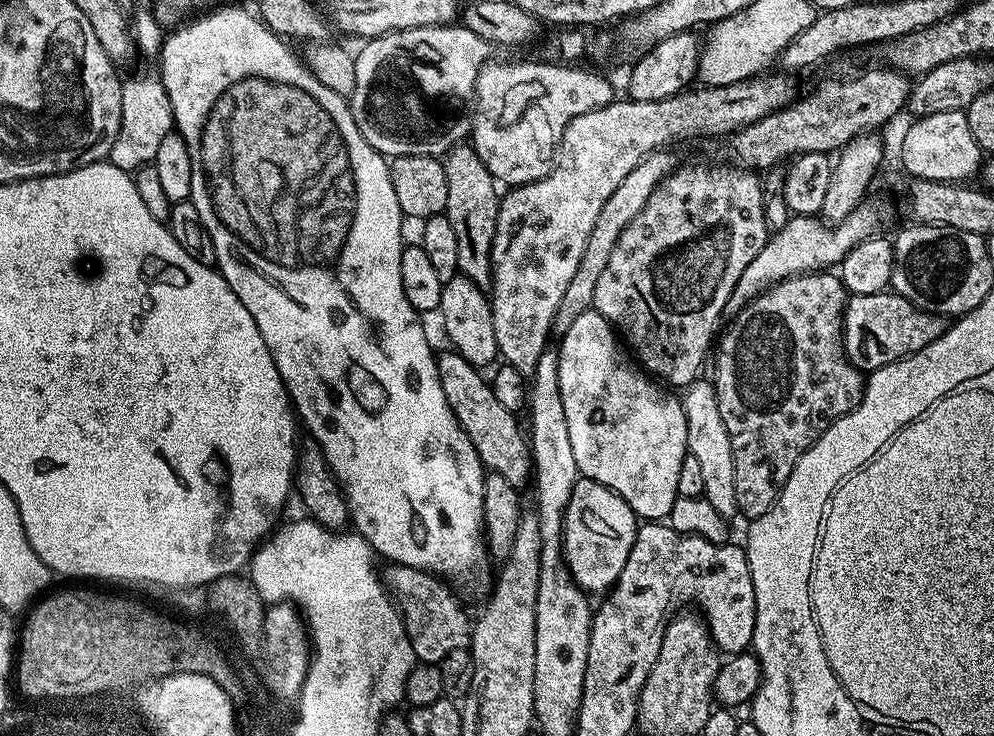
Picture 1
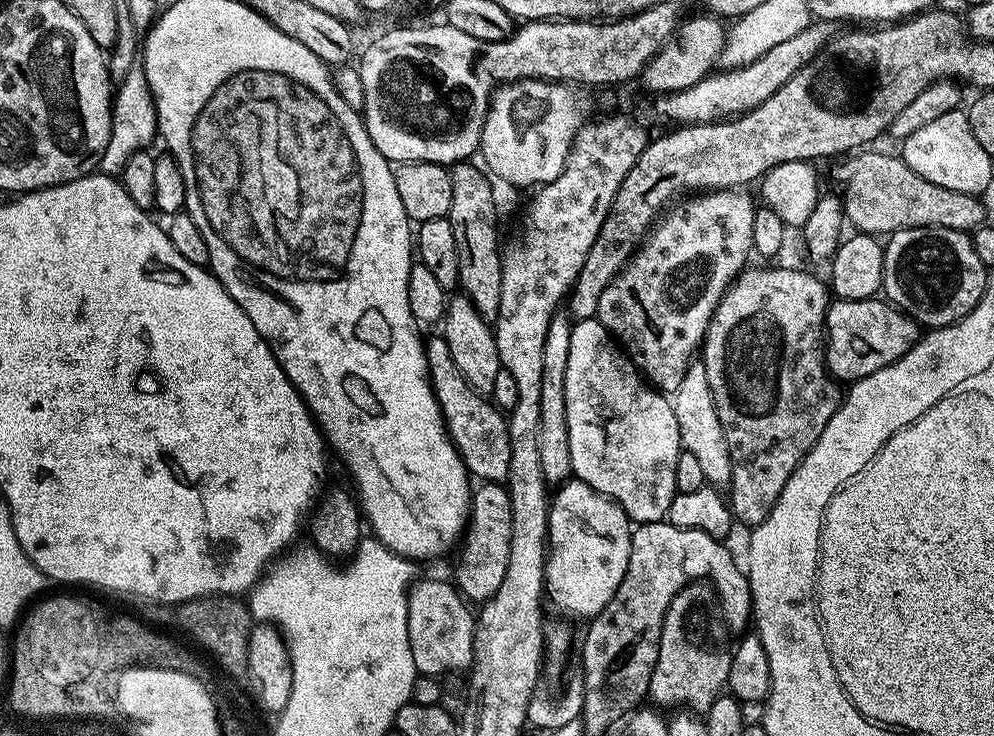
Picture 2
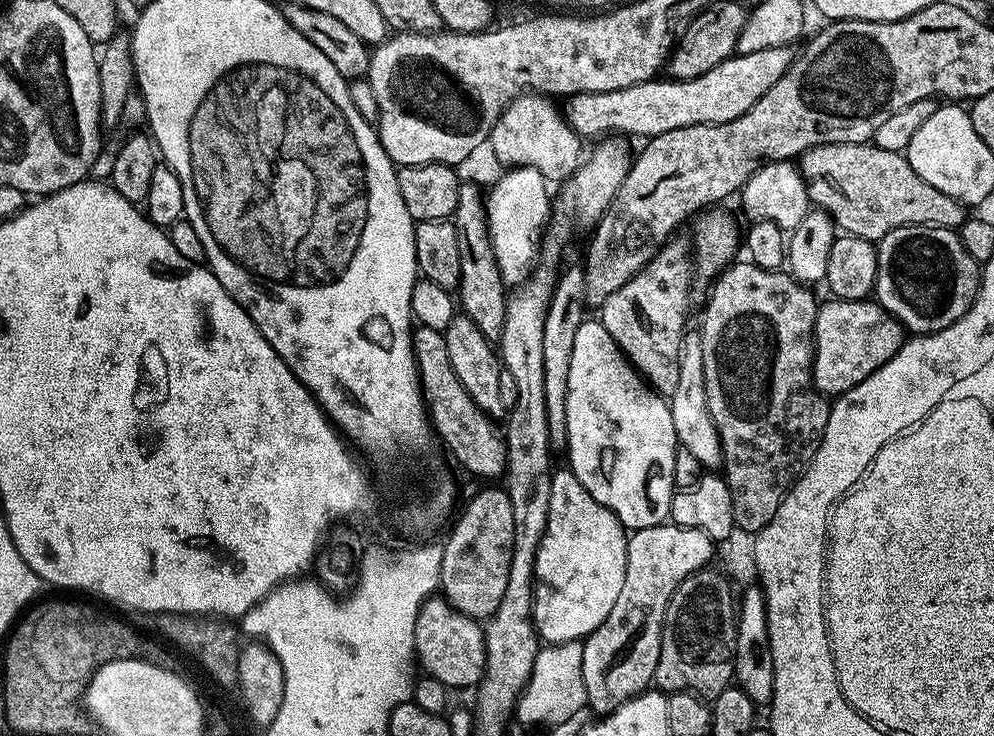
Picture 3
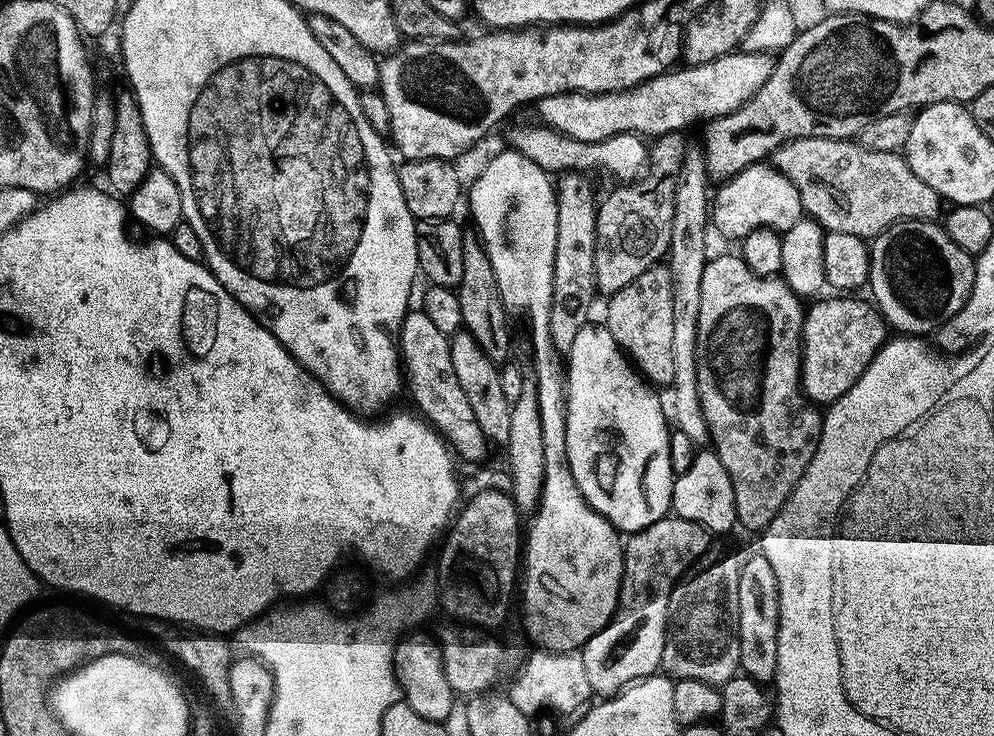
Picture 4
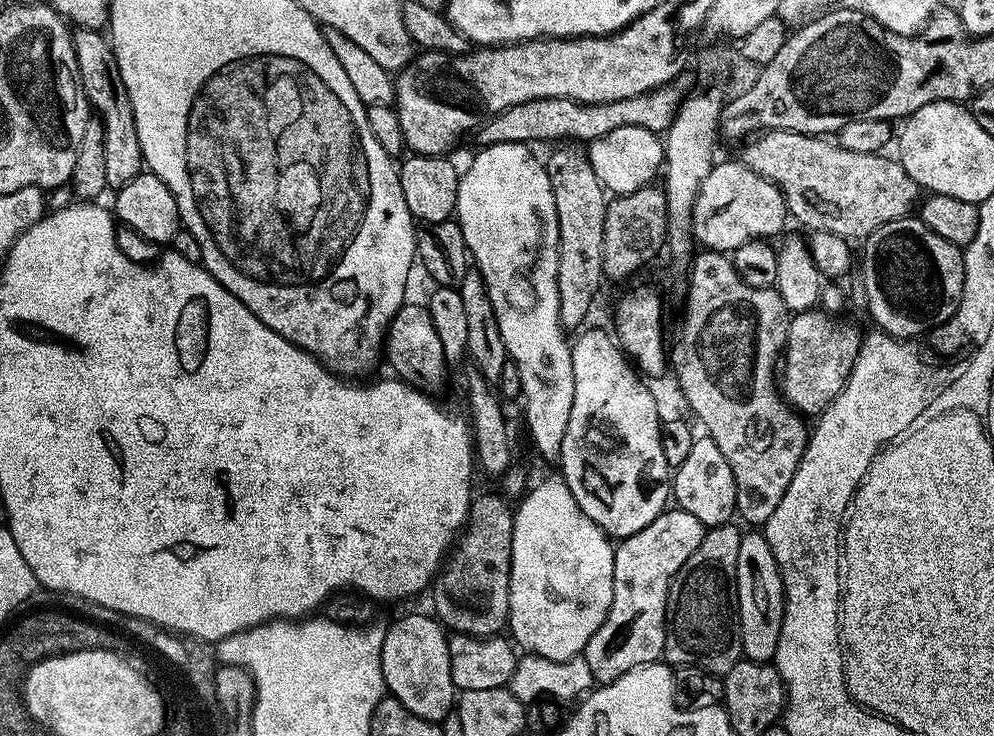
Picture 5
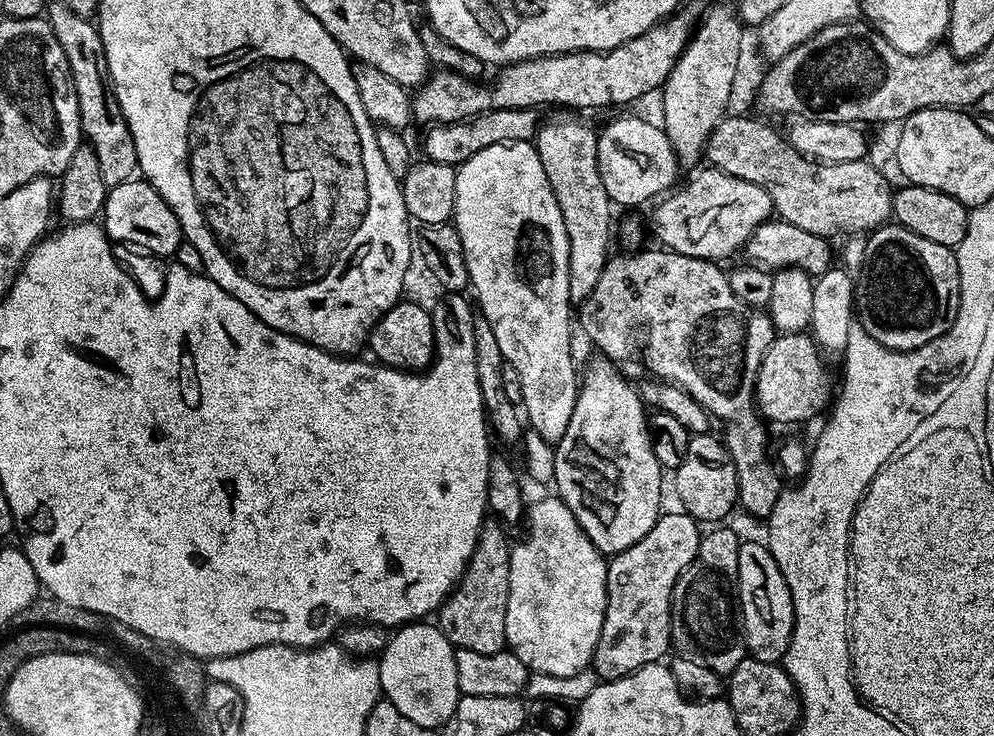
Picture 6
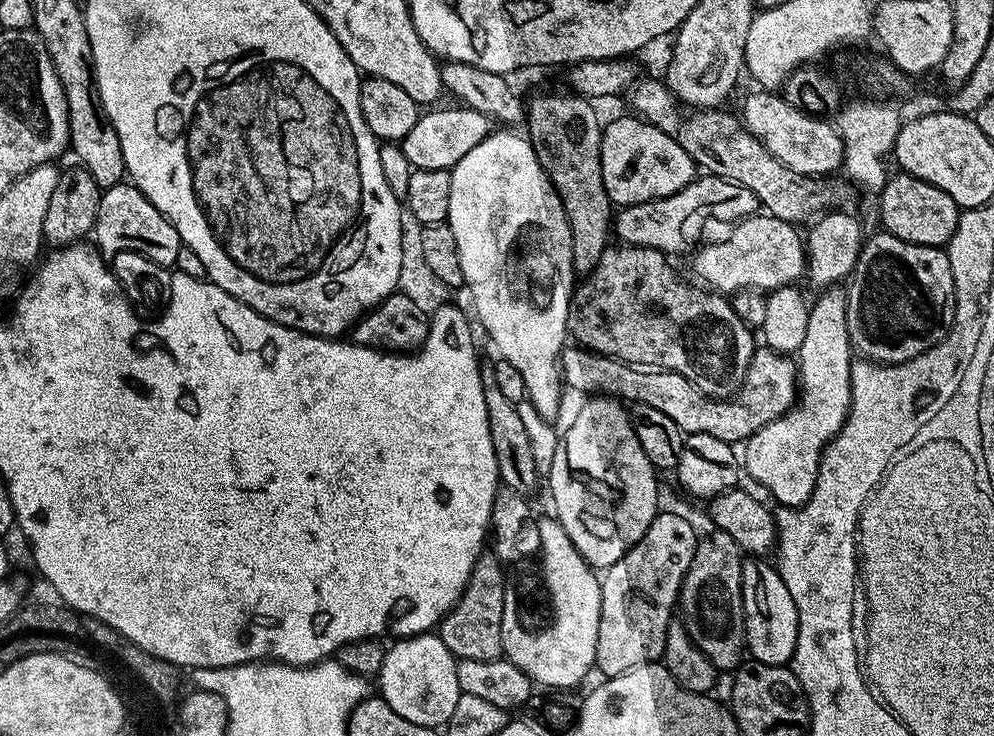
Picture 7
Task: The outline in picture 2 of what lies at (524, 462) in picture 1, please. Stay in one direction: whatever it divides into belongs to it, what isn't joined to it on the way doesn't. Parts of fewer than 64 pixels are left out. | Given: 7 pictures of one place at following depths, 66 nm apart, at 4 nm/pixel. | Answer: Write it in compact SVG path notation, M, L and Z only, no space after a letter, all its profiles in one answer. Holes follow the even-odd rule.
M443 335L426 344L428 354L428 381L436 395L440 412L444 415L444 424L448 427L448 437L458 454L464 459L469 473L477 476L480 482L504 482L508 479L510 466L510 442L508 441L508 422L505 413L492 403L487 395L481 394L468 383L458 370L450 346L446 346Z

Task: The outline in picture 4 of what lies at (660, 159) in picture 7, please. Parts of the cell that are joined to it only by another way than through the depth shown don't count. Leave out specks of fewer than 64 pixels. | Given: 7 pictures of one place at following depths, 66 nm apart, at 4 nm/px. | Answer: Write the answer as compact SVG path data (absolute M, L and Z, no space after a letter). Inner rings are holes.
M539 122L531 123L525 128L513 130L511 147L515 151L521 152L526 158L533 160L539 168L549 174L560 174L565 170L593 168L596 172L605 172L606 175L613 176L616 182L631 182L645 171L650 148L641 137L633 133L623 132L609 140L603 140L597 144L587 144L578 142L574 138L566 138L561 132L545 128Z

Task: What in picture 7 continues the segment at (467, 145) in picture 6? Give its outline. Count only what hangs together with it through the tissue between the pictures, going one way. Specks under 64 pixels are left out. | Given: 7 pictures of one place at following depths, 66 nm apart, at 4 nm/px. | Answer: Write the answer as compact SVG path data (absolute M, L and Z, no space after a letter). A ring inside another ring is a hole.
M437 107L425 111L418 122L414 122L414 130L410 130L402 142L406 158L412 163L413 169L451 170L458 162L462 162L462 158L466 158L466 154L470 154L470 150L474 150L474 146L478 146L478 142L485 140L494 131L491 117L473 108L456 107Z

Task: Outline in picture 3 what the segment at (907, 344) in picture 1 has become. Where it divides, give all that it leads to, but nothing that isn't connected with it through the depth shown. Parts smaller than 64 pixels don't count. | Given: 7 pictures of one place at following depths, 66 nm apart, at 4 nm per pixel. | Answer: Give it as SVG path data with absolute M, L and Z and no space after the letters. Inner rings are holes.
M829 299L829 304L821 303L816 309L816 331L812 350L812 382L821 393L835 398L841 392L848 392L858 382L862 382L878 366L896 356L906 339L906 329L896 317L883 308L879 302L866 300Z

